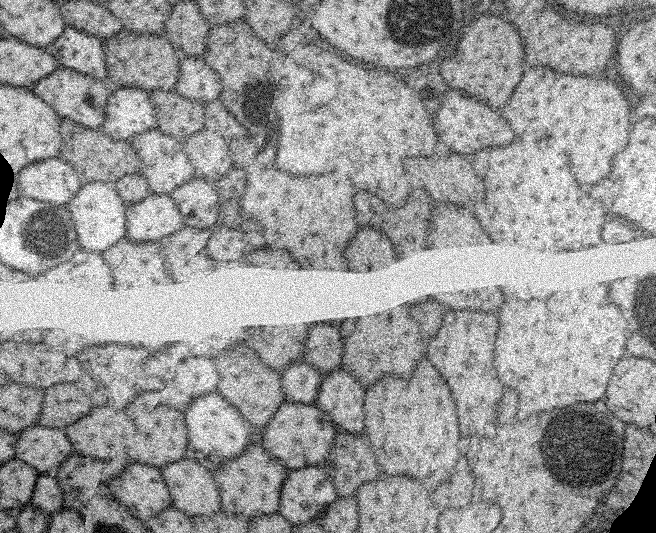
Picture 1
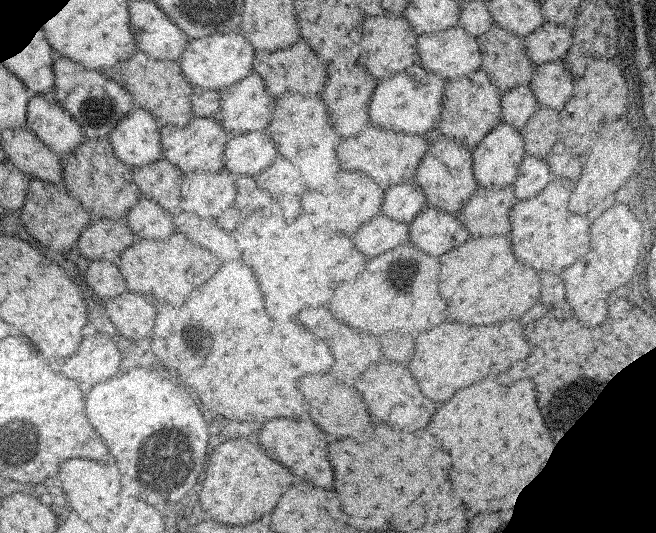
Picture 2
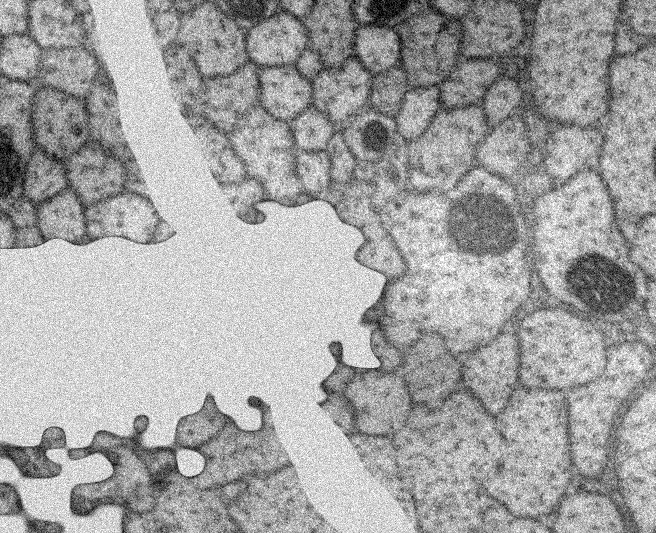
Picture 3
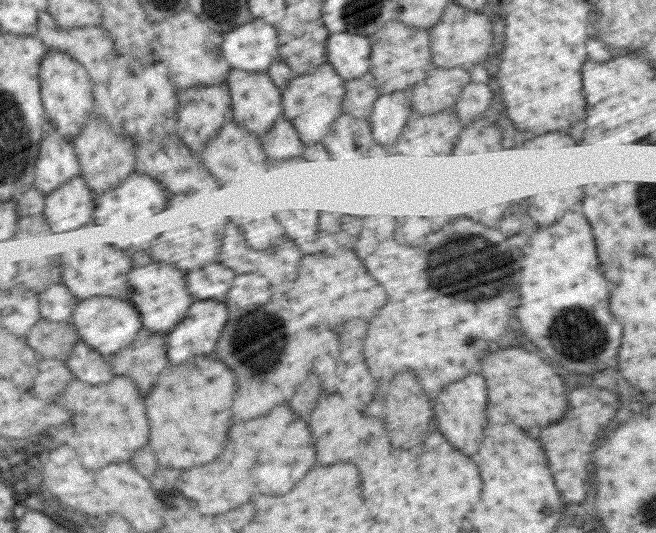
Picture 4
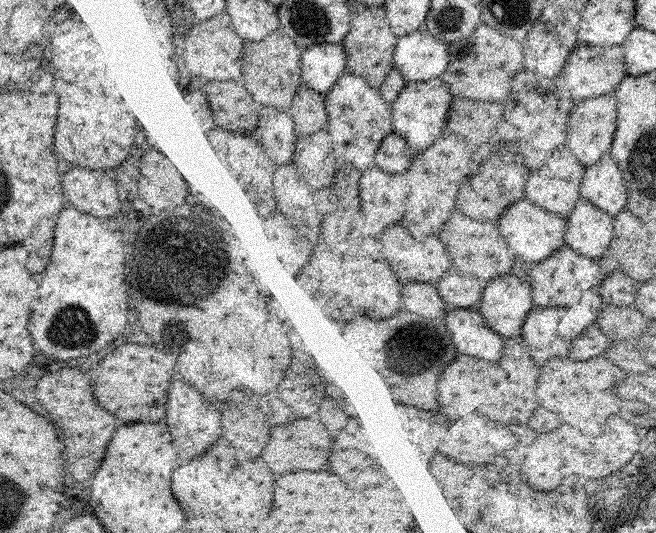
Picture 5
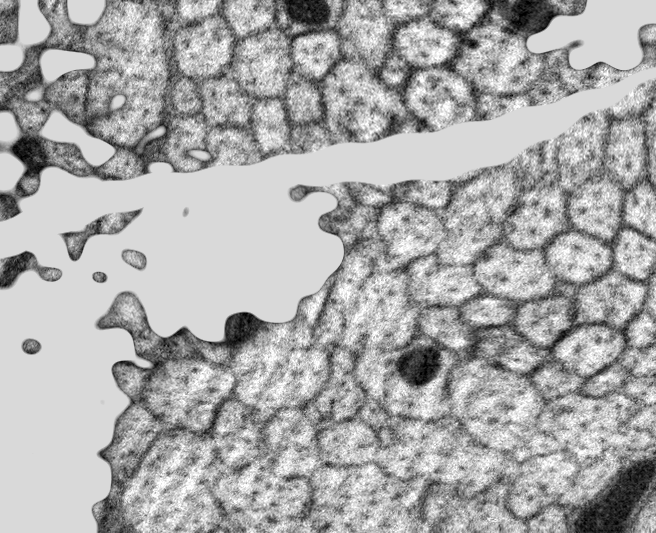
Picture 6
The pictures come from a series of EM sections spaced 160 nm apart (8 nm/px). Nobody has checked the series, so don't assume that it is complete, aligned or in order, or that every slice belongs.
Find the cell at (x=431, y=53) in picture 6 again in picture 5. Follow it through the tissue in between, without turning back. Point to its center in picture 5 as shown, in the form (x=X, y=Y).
(x=419, y=57)

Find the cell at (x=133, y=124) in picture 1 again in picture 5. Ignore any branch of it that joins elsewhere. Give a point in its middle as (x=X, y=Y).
(x=322, y=66)

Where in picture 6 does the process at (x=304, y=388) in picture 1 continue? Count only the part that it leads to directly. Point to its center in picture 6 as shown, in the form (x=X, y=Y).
(x=487, y=311)

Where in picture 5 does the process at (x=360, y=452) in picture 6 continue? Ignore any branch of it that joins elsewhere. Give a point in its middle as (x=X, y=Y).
(x=303, y=445)

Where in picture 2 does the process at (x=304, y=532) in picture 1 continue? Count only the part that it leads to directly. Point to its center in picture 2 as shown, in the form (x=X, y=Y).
(x=540, y=134)

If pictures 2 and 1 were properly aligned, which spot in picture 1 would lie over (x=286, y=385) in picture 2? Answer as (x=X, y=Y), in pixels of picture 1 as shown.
(x=412, y=158)

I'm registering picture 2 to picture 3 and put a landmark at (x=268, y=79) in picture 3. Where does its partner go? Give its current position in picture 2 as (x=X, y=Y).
(x=264, y=80)

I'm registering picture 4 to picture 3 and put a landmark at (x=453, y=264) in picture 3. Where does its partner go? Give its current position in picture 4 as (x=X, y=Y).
(x=440, y=297)

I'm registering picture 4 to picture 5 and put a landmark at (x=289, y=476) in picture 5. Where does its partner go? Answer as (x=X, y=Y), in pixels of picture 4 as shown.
(x=338, y=469)

